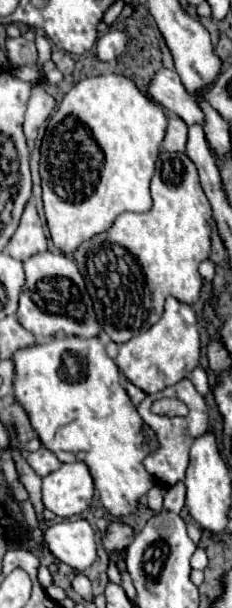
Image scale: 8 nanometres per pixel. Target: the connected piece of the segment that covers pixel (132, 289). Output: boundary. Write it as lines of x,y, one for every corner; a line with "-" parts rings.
161,151
151,179
151,197
153,207
147,213
121,213
113,221
111,229
83,241
73,255
93,299
93,307
103,333
107,333
115,343
125,343
139,335
139,331
147,331
147,327
157,323
163,315
165,297
173,295
175,299
191,305
199,301
203,287
203,279
197,267
211,253
213,213
207,197
203,195
203,189
199,187
195,163
185,153

